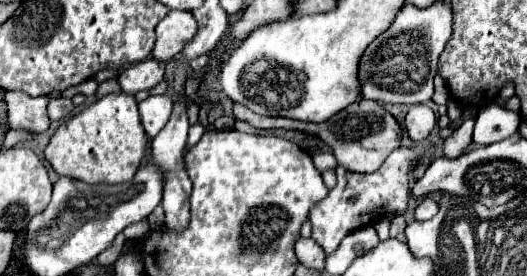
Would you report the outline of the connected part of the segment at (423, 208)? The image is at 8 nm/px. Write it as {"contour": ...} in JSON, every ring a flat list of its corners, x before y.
{"contour":[[426,196,416,206,416,220,430,220,432,216,436,216,436,212,438,212,438,204,430,196]]}

